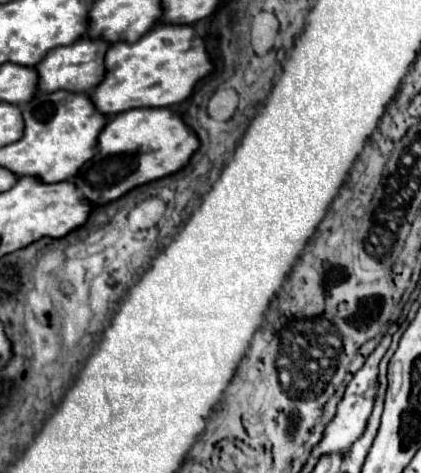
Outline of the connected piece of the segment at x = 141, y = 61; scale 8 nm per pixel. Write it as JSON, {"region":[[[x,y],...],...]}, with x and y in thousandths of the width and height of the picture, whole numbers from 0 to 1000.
{"region":[[[373,51],[321,93],[278,89],[249,114],[249,161],[211,199],[245,245],[273,245],[311,228],[392,228],[435,216],[473,165],[501,152],[482,85],[449,55]]]}

